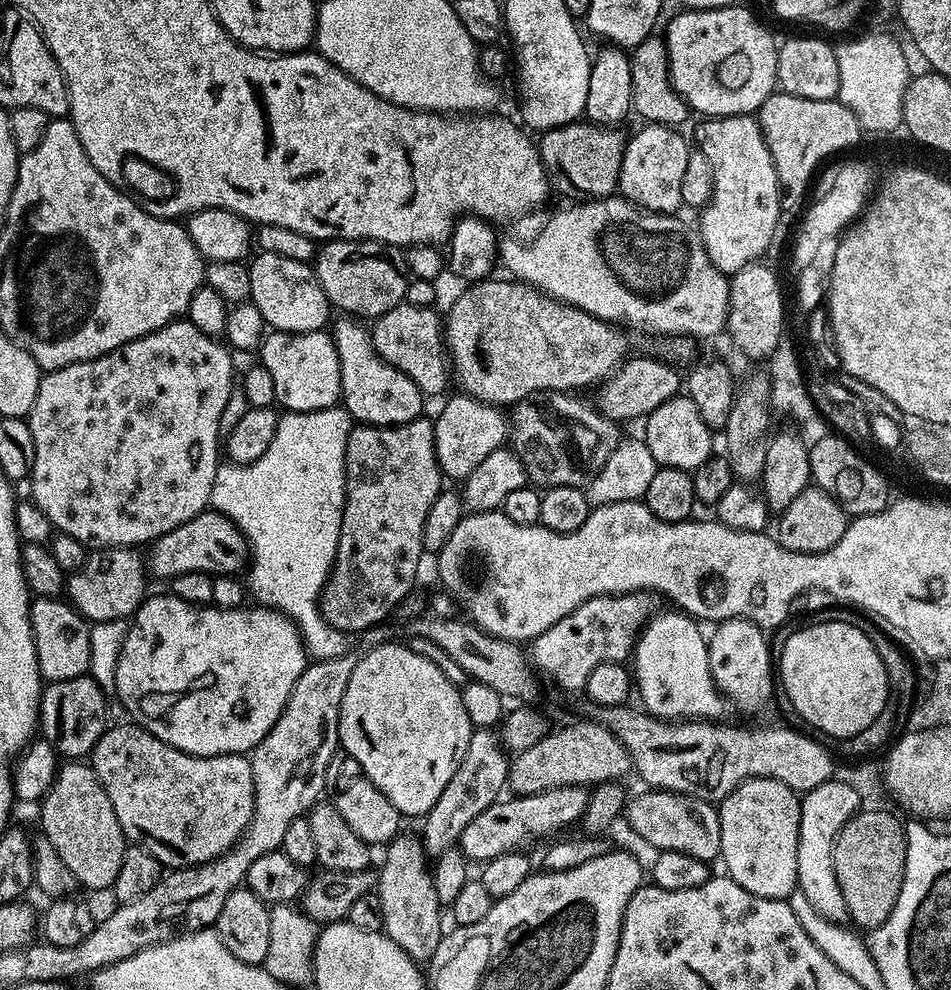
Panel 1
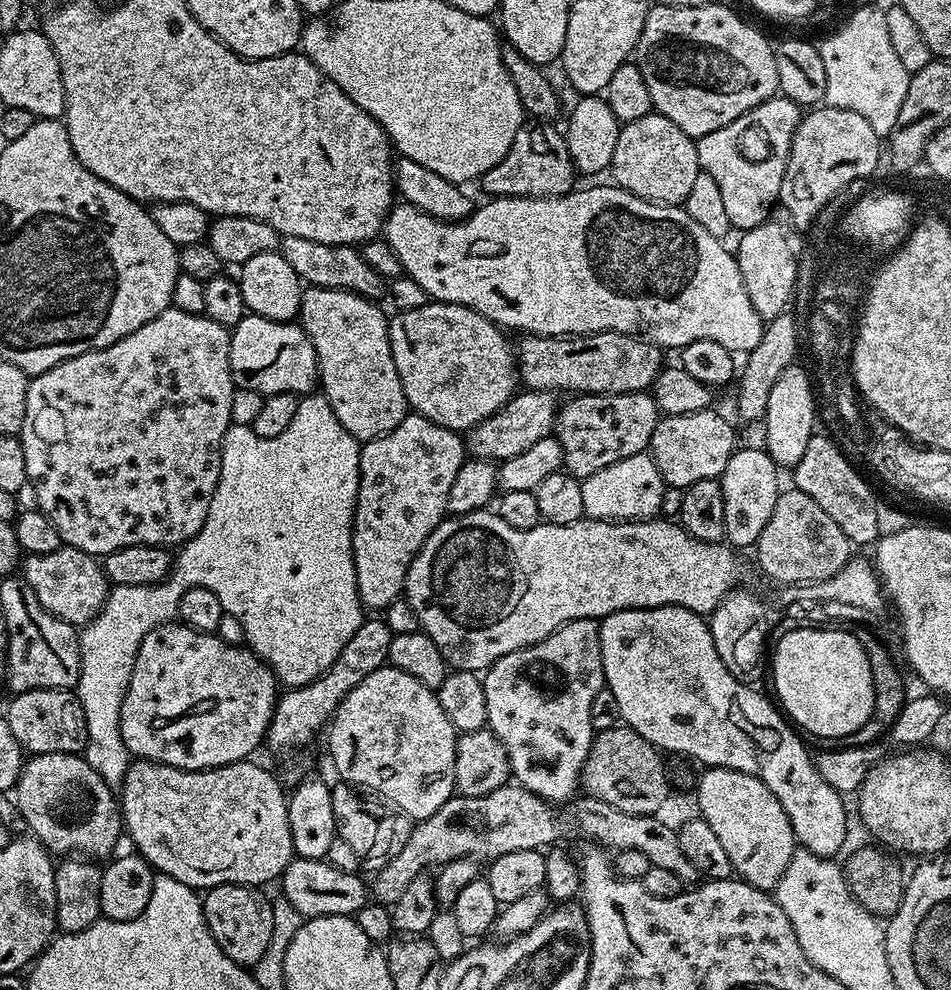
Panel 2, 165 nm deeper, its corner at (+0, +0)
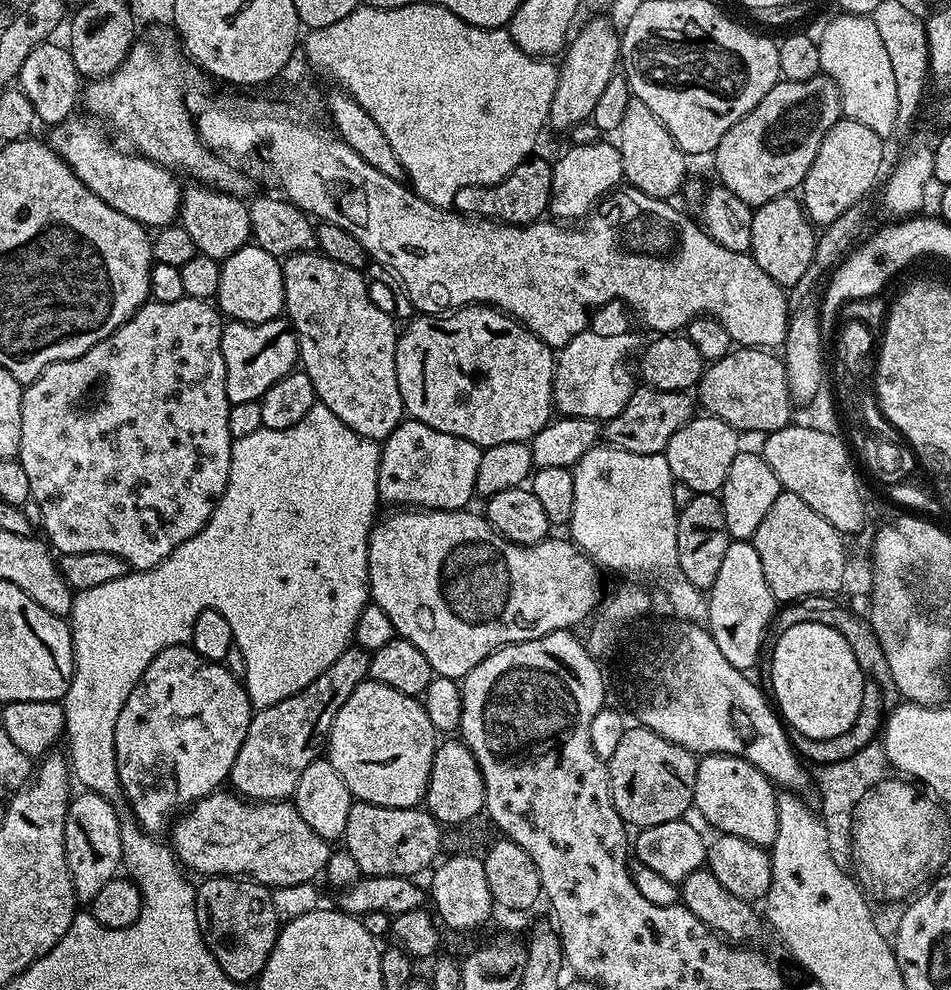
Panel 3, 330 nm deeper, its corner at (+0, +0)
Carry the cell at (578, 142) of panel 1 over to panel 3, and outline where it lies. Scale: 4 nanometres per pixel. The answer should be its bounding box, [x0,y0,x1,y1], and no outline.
[452,159,552,224]

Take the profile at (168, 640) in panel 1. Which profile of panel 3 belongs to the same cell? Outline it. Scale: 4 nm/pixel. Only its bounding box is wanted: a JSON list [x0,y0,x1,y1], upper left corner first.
[114,644,253,834]

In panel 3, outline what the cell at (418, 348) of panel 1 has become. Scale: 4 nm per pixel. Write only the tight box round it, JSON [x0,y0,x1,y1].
[396,306,556,450]

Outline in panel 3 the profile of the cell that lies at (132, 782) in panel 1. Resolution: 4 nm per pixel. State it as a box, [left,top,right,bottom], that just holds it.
[170,791,333,889]

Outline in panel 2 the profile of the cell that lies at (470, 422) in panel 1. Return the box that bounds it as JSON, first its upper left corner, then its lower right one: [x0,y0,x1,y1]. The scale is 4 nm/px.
[466,390,558,462]

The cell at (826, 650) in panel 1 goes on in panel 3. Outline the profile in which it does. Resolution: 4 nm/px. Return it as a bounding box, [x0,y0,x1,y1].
[770,622,866,739]

